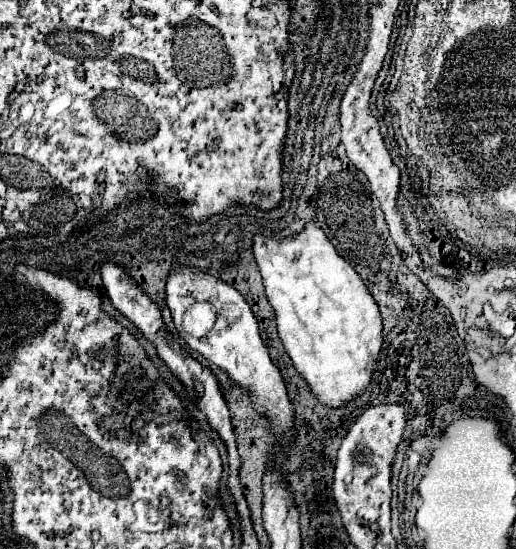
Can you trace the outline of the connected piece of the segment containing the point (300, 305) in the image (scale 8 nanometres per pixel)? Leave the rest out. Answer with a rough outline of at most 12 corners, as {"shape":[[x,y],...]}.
{"shape":[[312,222],[252,252],[322,406],[368,388],[380,310]]}

